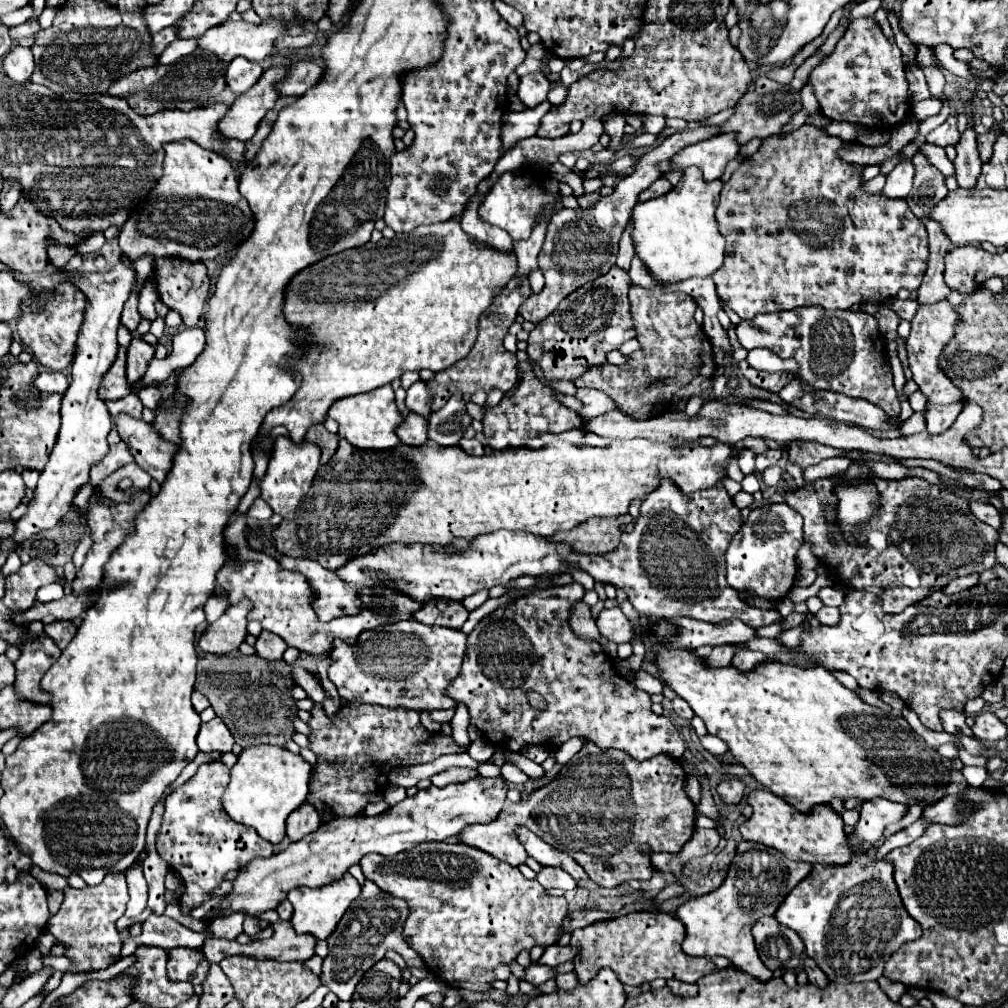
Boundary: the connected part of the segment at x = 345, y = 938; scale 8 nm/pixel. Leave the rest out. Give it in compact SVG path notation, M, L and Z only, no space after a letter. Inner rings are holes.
M366 879L366 883L362 885L360 897L356 899L348 915L340 919L336 931L328 937L330 953L324 959L324 969L320 979L324 985L328 985L332 993L338 995L340 1001L352 999L352 993L358 981L362 979L362 975L376 961L380 961L388 949L398 951L408 963L408 967L424 967L424 961L420 959L420 955L416 955L416 951L412 951L402 939L402 923L406 915L408 915L408 907L402 899L394 899L392 895L380 891L372 881Z

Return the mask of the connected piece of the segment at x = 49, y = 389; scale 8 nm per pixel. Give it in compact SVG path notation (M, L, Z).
M40 371L34 385L42 393L64 393L68 389L68 379L62 373L56 371Z

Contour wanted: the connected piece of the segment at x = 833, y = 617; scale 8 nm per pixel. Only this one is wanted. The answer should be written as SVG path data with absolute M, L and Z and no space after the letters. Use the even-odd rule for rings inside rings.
M822 607L818 613L816 613L816 619L822 623L822 625L836 625L840 621L840 611L836 607Z

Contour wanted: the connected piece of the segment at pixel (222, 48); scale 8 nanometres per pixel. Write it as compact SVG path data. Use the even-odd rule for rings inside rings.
M268 17L268 19L262 19L260 25L246 23L246 21L242 21L242 19L240 19L240 21L226 21L226 23L222 23L222 25L216 25L216 27L208 29L208 31L198 39L198 45L200 45L204 51L214 53L214 55L216 55L220 61L224 61L224 63L230 63L234 57L246 57L246 59L250 59L250 61L264 61L264 59L272 53L272 49L274 49L274 45L276 45L278 37L290 35L288 31L290 31L290 23L288 23L286 19L282 19L282 17Z

